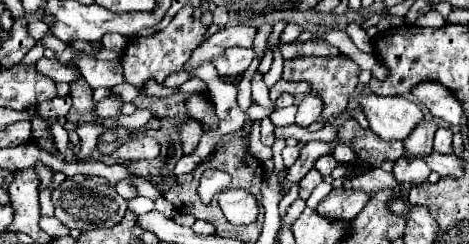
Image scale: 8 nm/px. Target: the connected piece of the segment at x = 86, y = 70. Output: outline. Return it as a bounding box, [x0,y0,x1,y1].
[60,46,124,88]

